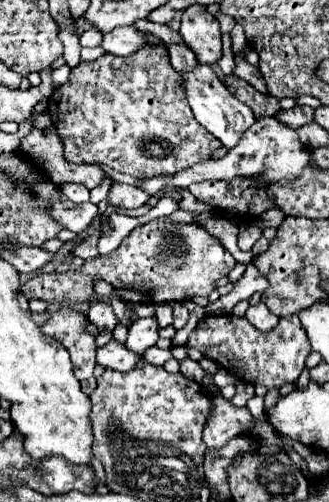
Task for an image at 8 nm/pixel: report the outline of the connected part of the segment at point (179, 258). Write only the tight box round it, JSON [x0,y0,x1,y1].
[21,217,235,303]

